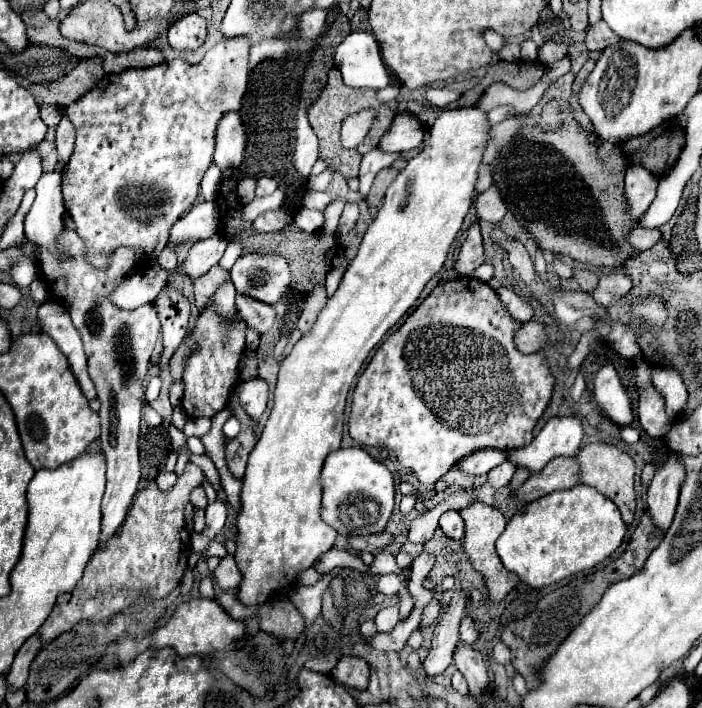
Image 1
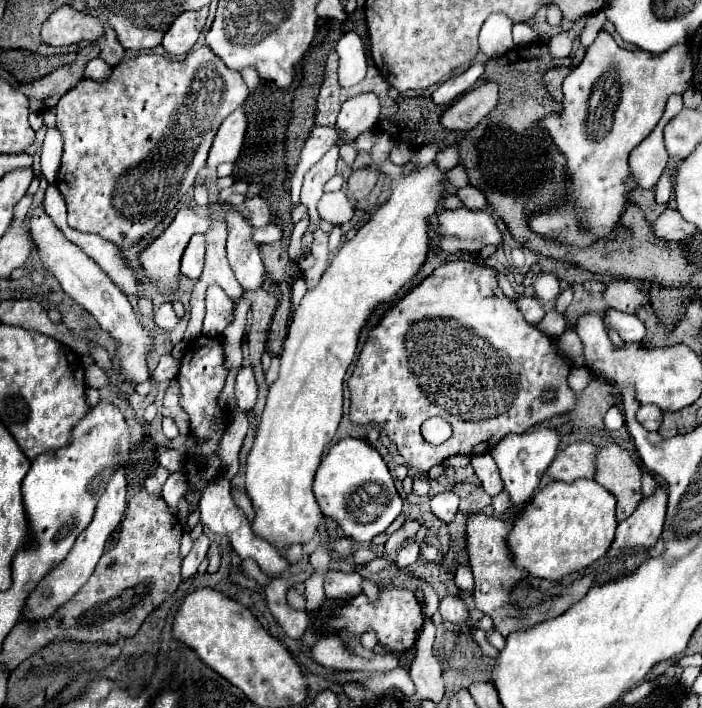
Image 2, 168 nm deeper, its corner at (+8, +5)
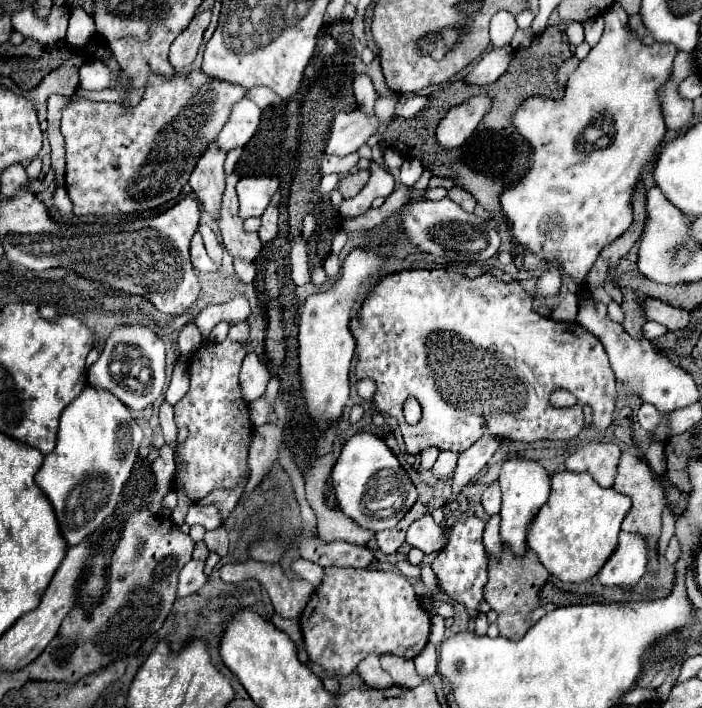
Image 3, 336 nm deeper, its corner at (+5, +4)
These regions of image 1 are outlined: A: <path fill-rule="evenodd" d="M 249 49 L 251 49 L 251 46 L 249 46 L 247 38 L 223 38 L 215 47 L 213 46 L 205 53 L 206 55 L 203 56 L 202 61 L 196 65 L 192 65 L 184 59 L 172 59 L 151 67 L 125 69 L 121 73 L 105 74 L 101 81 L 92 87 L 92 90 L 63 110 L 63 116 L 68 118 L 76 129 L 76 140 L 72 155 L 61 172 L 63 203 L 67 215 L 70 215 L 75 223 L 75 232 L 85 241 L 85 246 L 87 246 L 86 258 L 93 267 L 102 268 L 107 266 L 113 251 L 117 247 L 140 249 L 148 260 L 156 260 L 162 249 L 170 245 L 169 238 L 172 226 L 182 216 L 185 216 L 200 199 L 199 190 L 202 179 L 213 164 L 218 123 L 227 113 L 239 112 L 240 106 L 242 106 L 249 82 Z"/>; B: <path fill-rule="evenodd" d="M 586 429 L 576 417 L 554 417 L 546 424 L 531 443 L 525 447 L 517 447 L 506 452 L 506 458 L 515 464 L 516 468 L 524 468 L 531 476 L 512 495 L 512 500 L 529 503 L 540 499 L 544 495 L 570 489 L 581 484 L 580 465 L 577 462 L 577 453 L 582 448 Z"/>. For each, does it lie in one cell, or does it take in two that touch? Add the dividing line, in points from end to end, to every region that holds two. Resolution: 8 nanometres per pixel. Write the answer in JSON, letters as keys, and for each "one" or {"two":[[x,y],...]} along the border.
{"A":"one","B":{"two":[[576,456],[556,456],[538,472],[531,474]]}}

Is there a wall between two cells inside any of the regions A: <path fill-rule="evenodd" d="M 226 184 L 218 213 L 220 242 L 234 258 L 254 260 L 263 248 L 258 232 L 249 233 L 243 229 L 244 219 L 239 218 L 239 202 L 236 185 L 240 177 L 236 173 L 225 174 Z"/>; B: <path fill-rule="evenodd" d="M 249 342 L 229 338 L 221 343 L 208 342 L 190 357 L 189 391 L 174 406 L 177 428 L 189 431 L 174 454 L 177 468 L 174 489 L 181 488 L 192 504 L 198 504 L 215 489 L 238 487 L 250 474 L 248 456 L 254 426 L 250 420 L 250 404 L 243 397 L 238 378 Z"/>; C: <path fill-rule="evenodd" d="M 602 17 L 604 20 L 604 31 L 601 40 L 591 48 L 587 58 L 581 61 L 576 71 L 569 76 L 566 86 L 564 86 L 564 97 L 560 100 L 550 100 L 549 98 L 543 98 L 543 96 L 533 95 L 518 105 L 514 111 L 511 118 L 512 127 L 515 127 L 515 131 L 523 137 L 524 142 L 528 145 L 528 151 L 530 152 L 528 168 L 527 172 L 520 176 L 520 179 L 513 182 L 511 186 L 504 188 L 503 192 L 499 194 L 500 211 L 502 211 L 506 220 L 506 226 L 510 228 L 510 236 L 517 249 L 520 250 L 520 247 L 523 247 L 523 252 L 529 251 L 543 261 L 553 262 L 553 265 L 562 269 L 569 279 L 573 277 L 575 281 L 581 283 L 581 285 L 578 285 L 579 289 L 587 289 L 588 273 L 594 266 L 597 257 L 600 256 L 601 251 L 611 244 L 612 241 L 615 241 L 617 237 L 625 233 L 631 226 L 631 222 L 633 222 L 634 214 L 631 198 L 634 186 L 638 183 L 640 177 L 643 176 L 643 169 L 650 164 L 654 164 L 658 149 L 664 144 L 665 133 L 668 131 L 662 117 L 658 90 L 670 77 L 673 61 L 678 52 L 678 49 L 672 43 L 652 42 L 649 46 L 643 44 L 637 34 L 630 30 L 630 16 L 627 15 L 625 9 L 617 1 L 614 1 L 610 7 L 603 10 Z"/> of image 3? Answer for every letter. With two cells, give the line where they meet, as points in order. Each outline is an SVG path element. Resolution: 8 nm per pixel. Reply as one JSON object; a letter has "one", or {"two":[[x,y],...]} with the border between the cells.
{"A":"one","B":"one","C":"one"}

